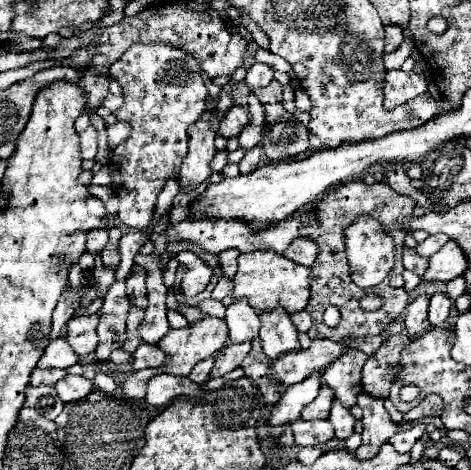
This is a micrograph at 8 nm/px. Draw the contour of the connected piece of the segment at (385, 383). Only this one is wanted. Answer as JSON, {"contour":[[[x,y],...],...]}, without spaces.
{"contour":[[[405,334],[391,336],[389,340],[385,340],[381,344],[381,348],[373,356],[369,356],[369,360],[363,366],[363,378],[361,378],[365,392],[369,392],[371,396],[377,396],[377,398],[389,396],[391,384],[403,370],[399,364],[401,350],[409,342],[411,342],[411,336],[405,336]]]}

